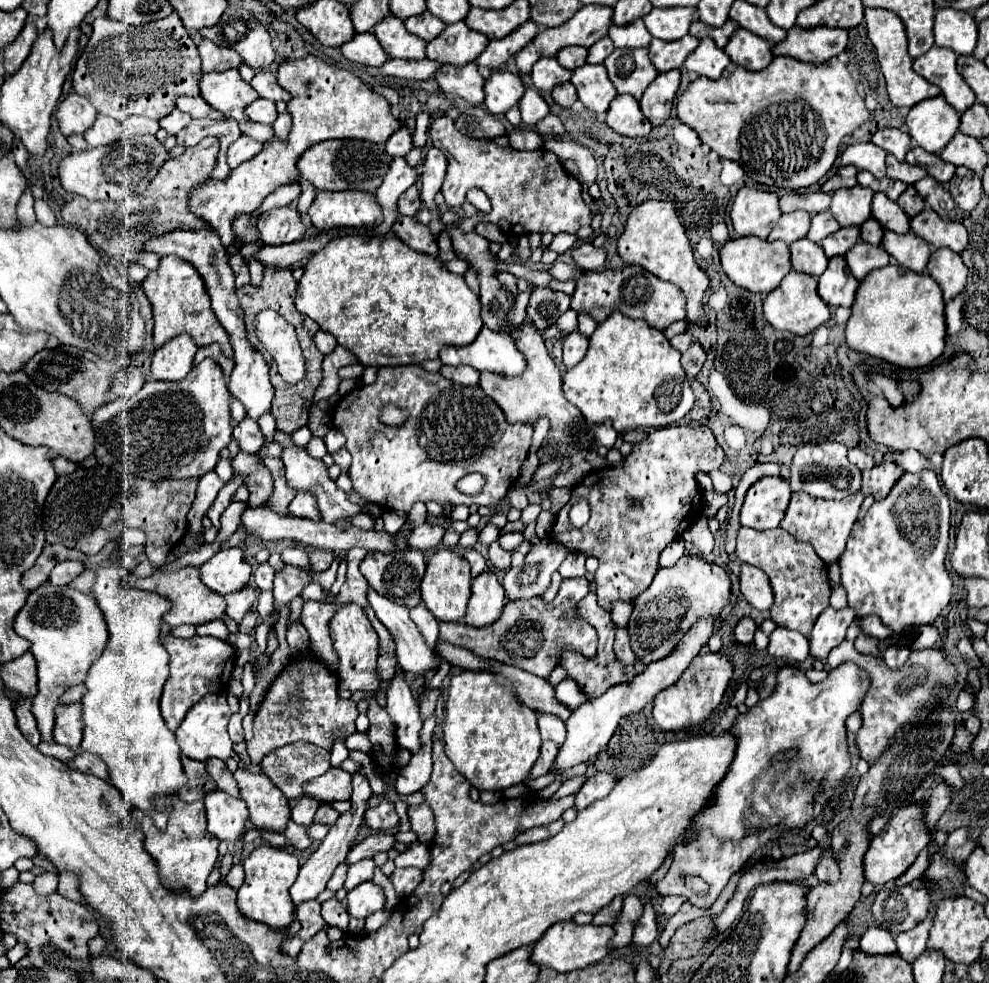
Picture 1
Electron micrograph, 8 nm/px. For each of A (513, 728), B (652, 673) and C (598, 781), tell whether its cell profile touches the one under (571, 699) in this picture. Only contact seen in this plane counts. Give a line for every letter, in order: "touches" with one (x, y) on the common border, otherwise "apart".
A: apart
B: touches (581, 704)
C: apart

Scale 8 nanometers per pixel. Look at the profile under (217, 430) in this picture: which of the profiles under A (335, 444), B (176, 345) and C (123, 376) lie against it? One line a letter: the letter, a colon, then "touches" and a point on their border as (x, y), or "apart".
A: apart
B: touches (172, 380)
C: touches (139, 389)

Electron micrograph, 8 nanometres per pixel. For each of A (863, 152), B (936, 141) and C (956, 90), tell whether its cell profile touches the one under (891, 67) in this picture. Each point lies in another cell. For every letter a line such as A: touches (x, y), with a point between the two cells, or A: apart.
A: apart
B: touches (924, 100)
C: touches (925, 78)

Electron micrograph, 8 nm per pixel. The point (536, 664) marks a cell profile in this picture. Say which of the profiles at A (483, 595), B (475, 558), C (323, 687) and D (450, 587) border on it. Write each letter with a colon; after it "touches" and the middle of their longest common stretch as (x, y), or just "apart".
A: touches (487, 625)
B: apart
C: apart
D: touches (450, 621)

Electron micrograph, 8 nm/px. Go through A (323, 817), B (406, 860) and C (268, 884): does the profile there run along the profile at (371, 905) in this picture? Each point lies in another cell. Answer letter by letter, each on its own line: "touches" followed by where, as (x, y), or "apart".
A: apart
B: apart
C: apart

